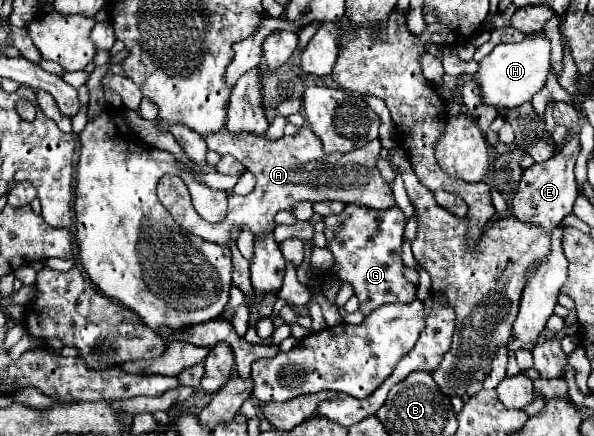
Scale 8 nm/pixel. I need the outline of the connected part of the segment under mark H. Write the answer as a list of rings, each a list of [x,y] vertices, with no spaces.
[[[537,35],[533,39],[523,39],[521,43],[501,43],[497,45],[481,63],[477,79],[481,85],[483,101],[491,107],[517,107],[533,99],[539,93],[549,75],[549,53],[551,43],[547,35]]]

